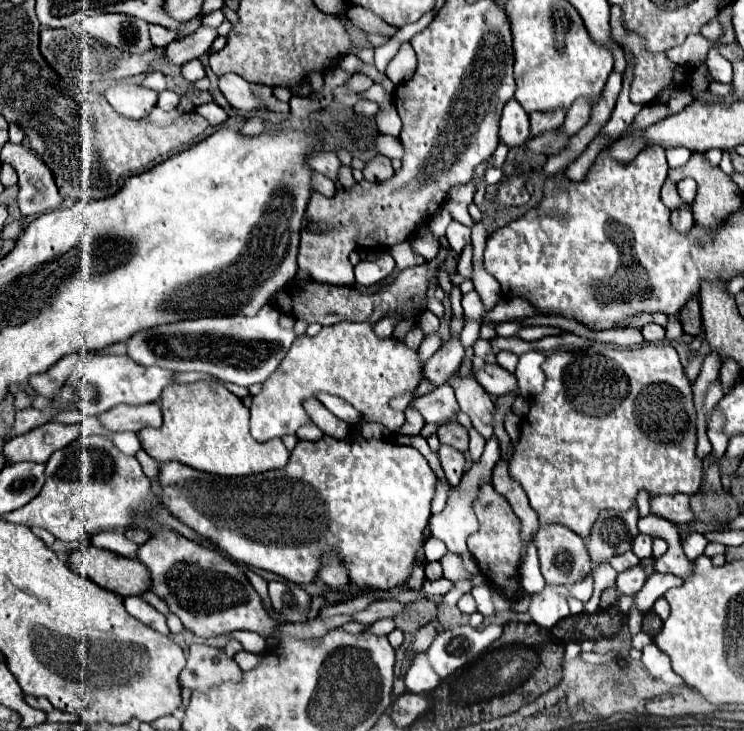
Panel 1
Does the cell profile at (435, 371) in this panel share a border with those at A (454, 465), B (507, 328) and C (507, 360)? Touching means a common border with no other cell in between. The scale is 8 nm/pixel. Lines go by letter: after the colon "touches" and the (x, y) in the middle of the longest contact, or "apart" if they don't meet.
A: apart
B: apart
C: apart

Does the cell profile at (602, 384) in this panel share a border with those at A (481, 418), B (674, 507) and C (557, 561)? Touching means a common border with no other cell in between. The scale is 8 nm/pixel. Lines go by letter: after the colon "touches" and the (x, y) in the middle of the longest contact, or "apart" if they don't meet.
A: apart
B: touches (671, 494)
C: touches (566, 527)

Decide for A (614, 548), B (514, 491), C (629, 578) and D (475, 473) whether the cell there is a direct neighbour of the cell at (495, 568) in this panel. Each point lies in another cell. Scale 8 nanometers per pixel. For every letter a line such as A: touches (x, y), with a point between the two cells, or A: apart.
A: apart
B: touches (514, 513)
C: apart
D: touches (474, 515)

